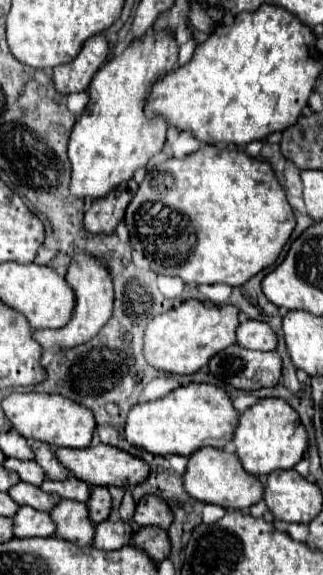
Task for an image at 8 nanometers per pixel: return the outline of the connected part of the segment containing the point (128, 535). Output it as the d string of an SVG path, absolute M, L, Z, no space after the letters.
M104 520L96 526L94 546L100 550L120 550L122 546L130 544L134 530L128 522L122 520Z

